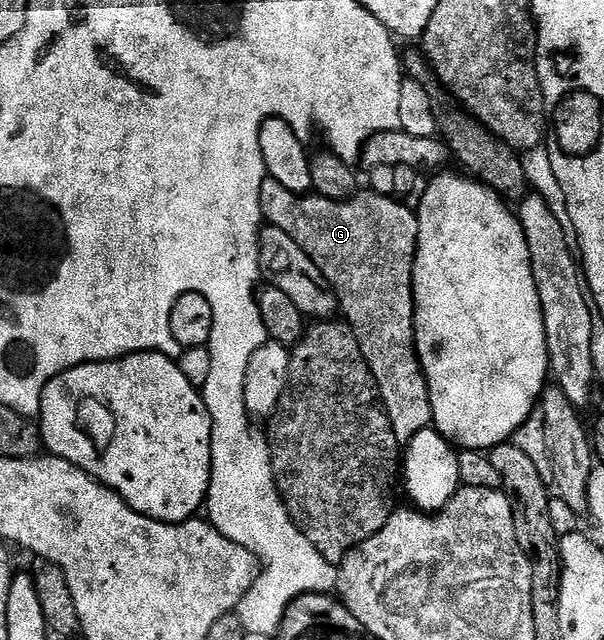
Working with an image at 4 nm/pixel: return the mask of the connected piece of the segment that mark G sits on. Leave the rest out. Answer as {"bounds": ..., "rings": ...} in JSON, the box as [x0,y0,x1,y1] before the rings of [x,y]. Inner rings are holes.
{"bounds":[261,178,433,446],"rings":[[[266,178],[261,187],[261,214],[266,225],[283,230],[290,238],[295,238],[299,242],[299,247],[303,249],[303,254],[319,266],[319,274],[327,278],[327,282],[333,287],[333,292],[337,296],[340,315],[344,323],[348,324],[349,329],[355,334],[359,342],[359,350],[363,350],[363,358],[371,370],[371,374],[377,383],[377,394],[381,398],[381,405],[385,408],[385,413],[389,416],[391,430],[395,430],[397,443],[405,446],[410,440],[415,438],[424,428],[430,427],[433,423],[431,414],[431,398],[427,390],[427,382],[424,374],[421,373],[421,363],[417,357],[417,346],[413,343],[413,263],[417,253],[417,239],[419,238],[419,222],[417,221],[416,211],[412,207],[408,208],[408,203],[402,202],[393,196],[380,196],[372,190],[365,190],[360,194],[354,194],[348,200],[328,200],[316,194],[298,194],[287,190],[285,186],[279,186],[279,182]]]}

